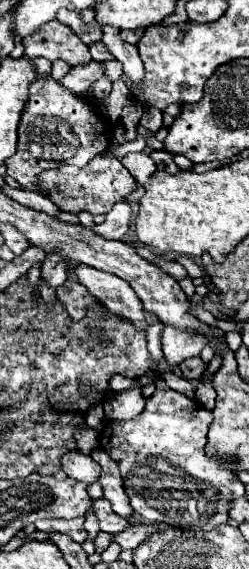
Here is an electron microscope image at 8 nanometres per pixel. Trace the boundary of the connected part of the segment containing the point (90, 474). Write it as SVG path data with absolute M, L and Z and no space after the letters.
M80 451L62 457L62 471L68 477L84 483L96 483L100 477L100 465L90 455L84 455Z

